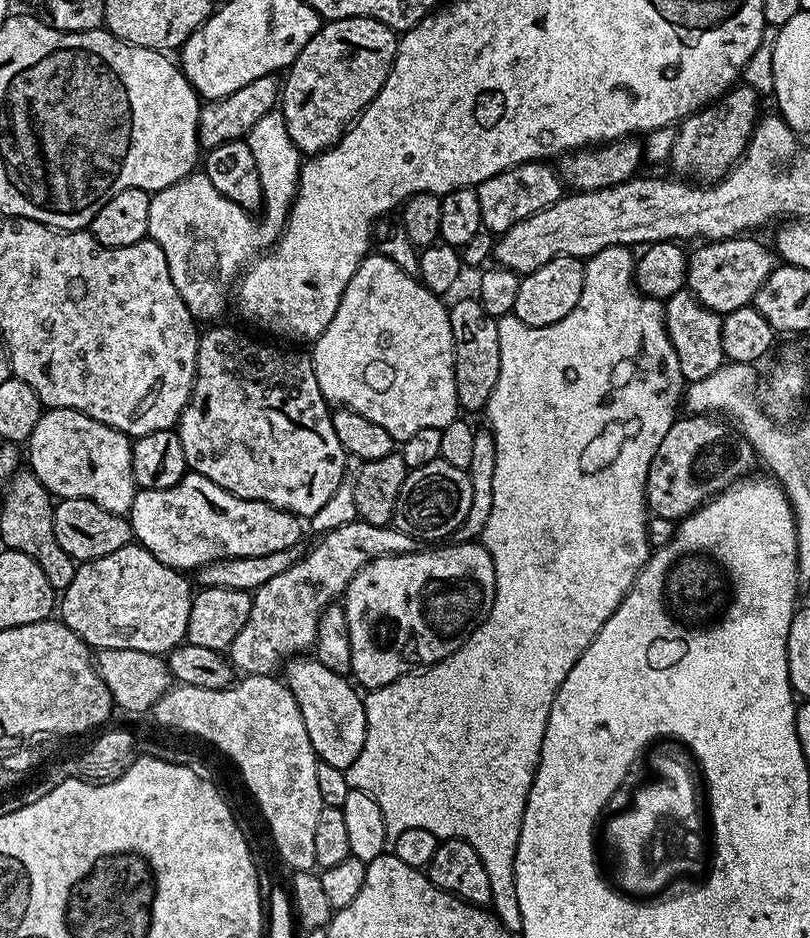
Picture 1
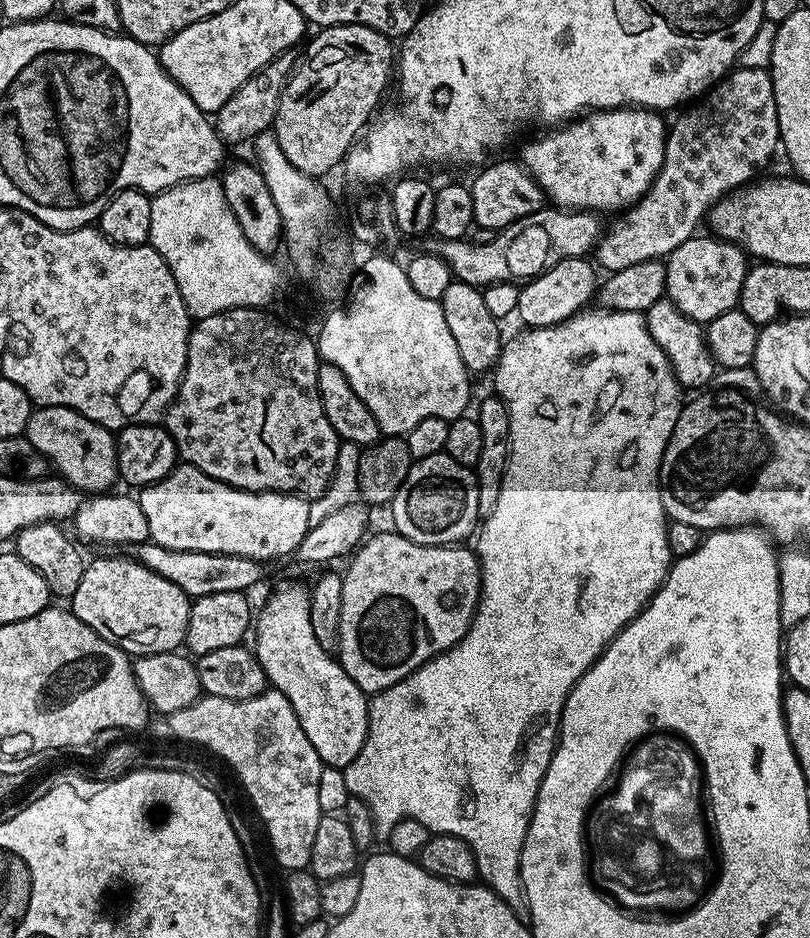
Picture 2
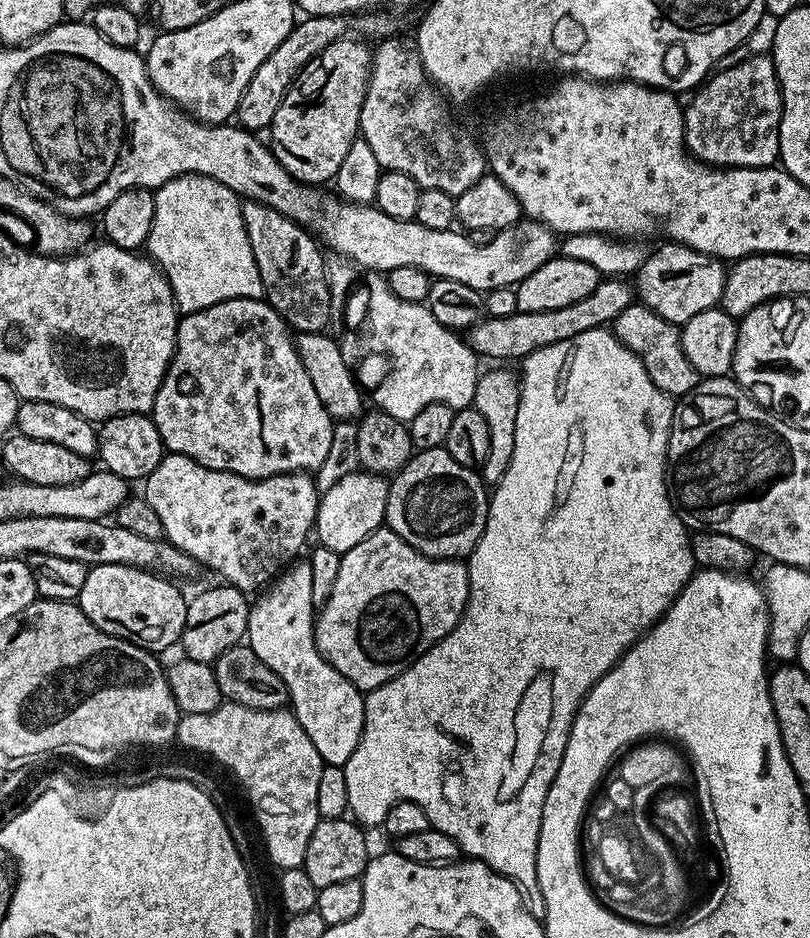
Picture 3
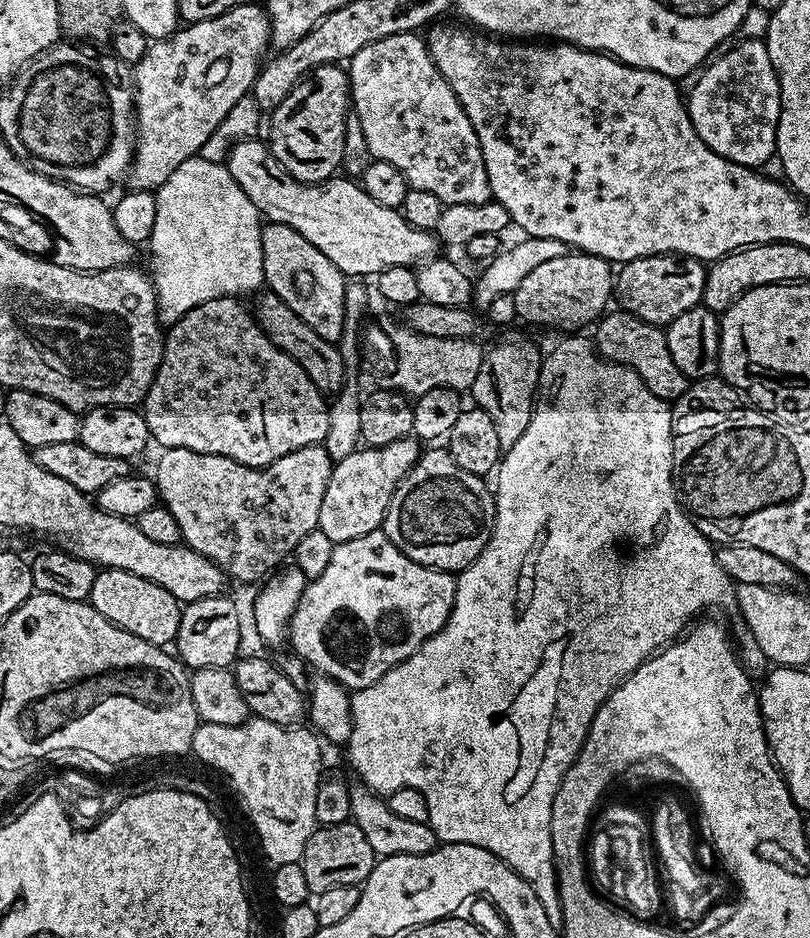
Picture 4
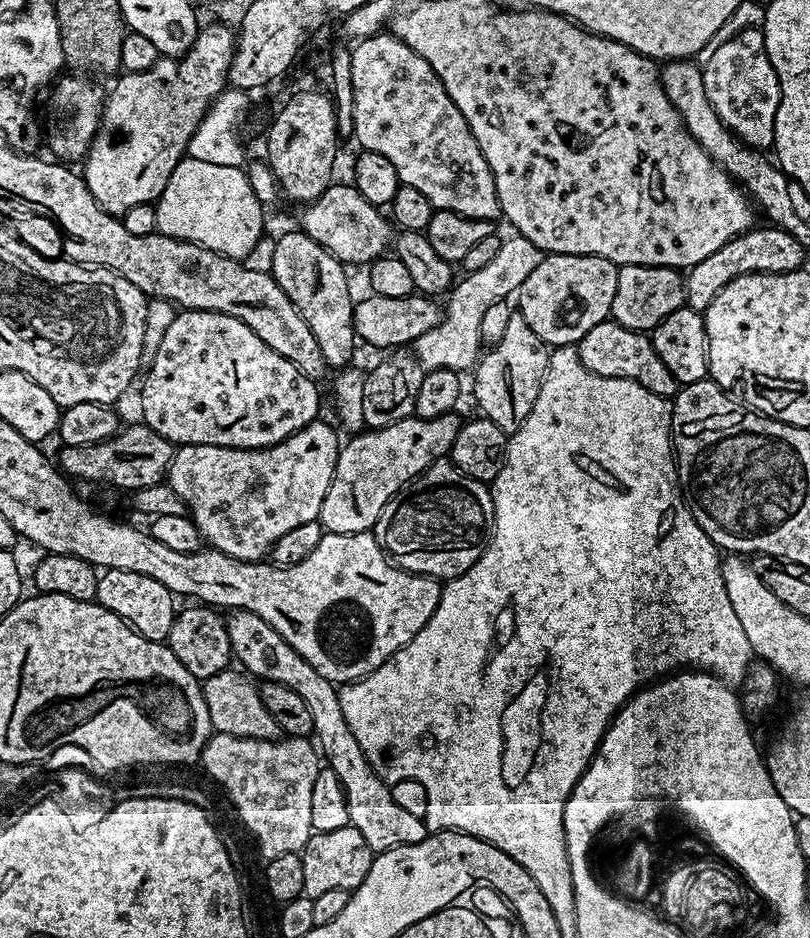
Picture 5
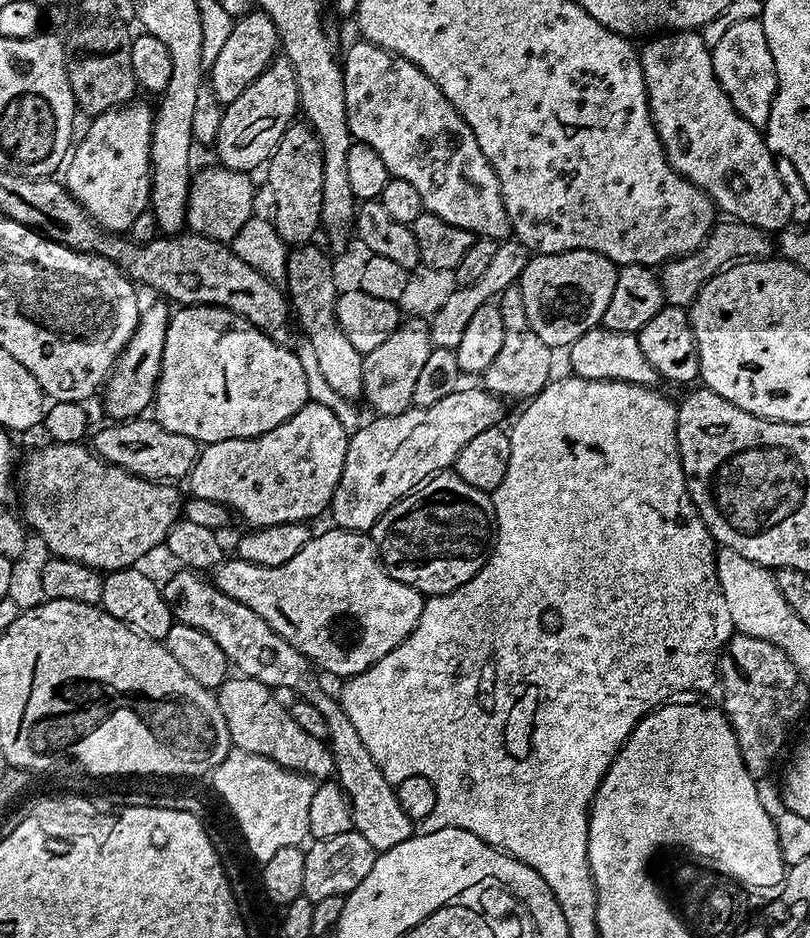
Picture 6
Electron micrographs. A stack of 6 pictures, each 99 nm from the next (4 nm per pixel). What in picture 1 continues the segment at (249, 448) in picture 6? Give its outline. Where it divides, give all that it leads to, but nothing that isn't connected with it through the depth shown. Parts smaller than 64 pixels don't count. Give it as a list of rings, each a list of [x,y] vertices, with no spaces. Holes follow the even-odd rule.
[[[193,471],[166,490],[139,489],[132,500],[130,523],[135,543],[177,570],[195,570],[215,560],[274,554],[274,550],[301,543],[301,517],[266,502],[238,498]]]

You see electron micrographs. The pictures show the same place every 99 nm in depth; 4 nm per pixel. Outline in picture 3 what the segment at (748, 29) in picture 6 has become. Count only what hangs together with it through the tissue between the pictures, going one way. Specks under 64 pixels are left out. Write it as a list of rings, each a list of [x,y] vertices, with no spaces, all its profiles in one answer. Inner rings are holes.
[[[749,55],[742,62],[721,67],[695,89],[694,95],[684,108],[684,144],[697,160],[718,168],[771,168],[777,163],[784,98],[771,55]]]

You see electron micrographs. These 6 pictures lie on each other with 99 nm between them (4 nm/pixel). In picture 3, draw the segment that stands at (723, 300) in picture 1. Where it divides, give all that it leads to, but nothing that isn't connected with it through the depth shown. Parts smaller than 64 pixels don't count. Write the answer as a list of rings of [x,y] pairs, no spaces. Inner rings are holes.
[[[664,242],[661,248],[653,247],[649,251],[639,272],[635,273],[634,292],[639,303],[650,306],[650,310],[654,310],[654,314],[662,314],[662,318],[666,318],[671,324],[682,326],[687,320],[694,318],[694,314],[702,314],[702,310],[710,310],[719,305],[727,277],[728,268],[725,261],[719,260],[717,256],[702,254],[679,242]]]

